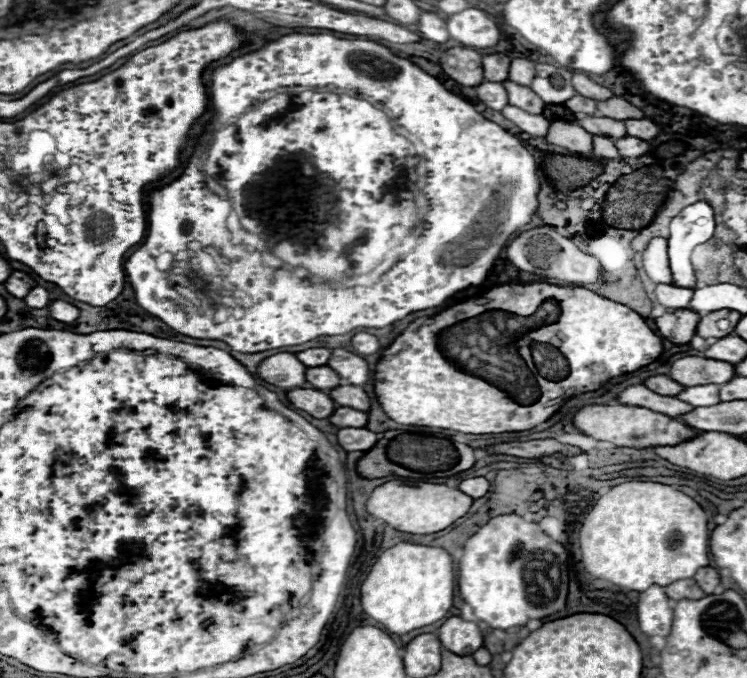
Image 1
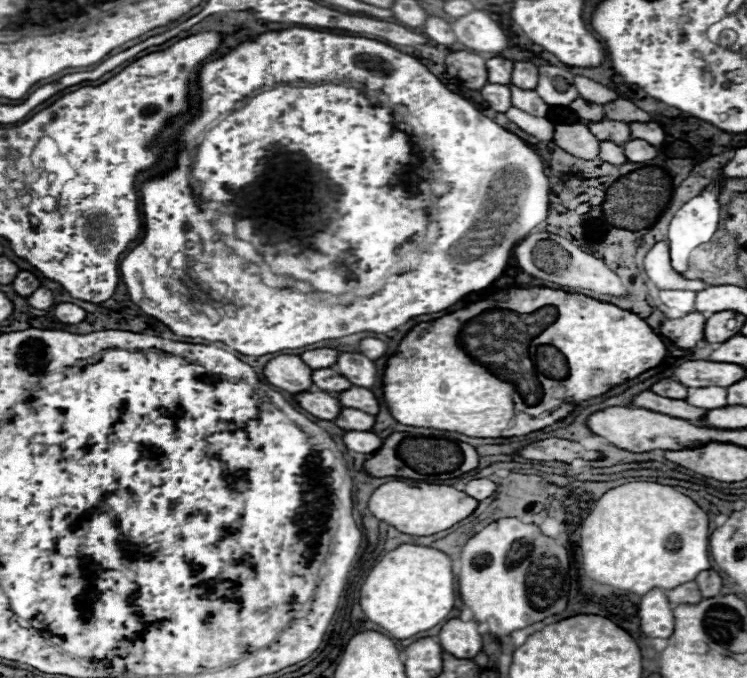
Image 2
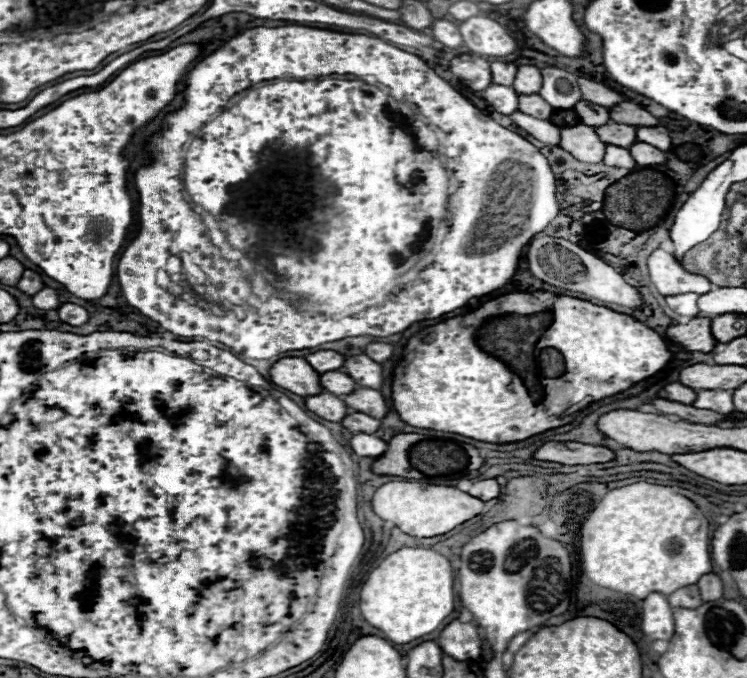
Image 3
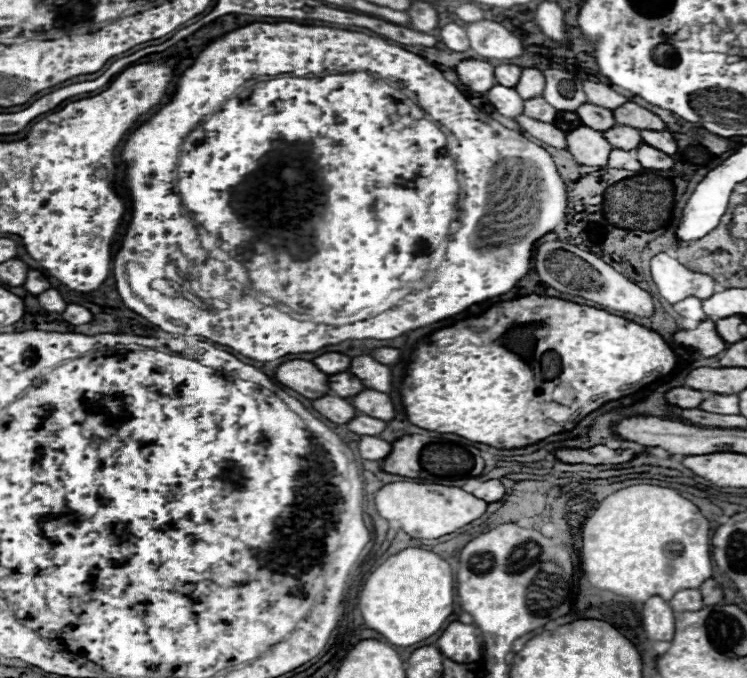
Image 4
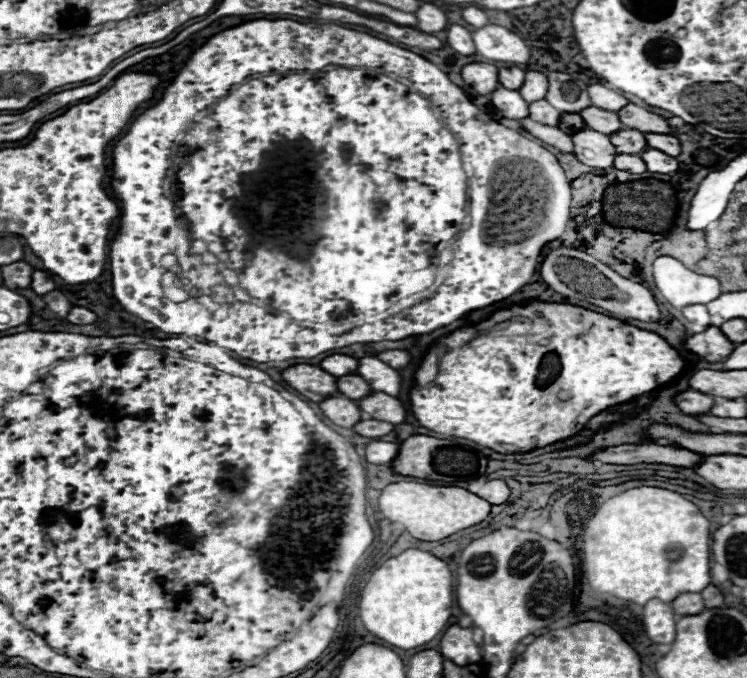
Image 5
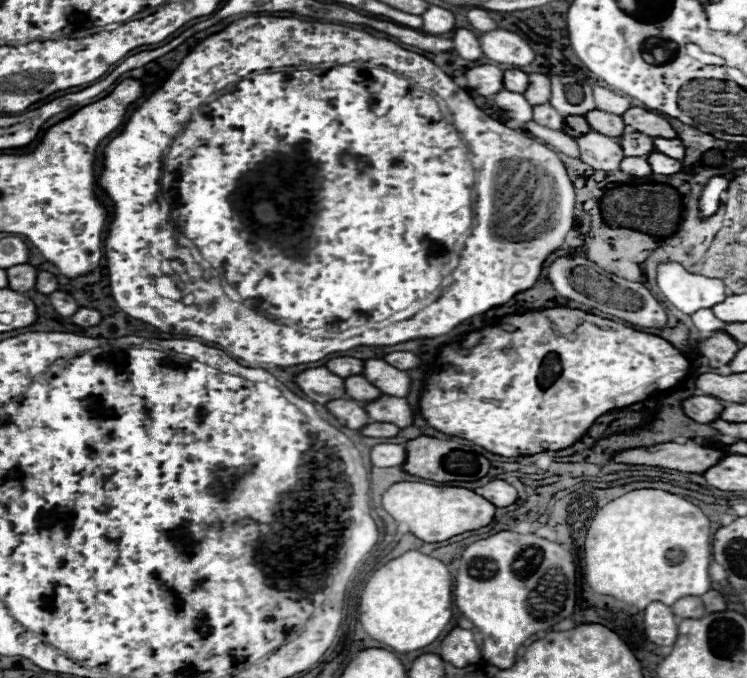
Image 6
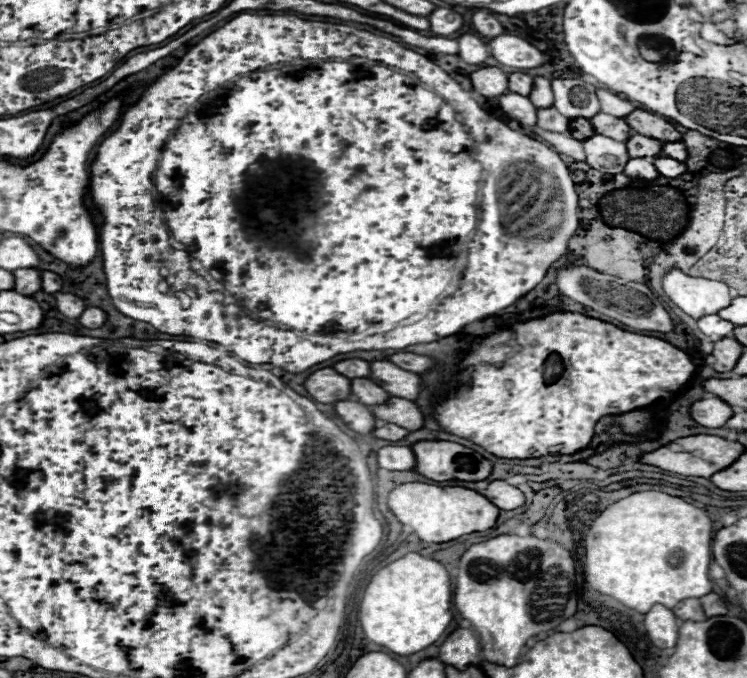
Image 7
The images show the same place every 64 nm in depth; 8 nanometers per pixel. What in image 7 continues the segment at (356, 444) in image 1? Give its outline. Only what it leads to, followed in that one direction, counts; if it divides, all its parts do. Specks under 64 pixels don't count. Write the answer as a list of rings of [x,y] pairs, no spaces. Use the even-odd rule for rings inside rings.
[[[384,446],[378,450],[378,466],[386,470],[398,470],[398,472],[414,470],[416,456],[406,446]]]

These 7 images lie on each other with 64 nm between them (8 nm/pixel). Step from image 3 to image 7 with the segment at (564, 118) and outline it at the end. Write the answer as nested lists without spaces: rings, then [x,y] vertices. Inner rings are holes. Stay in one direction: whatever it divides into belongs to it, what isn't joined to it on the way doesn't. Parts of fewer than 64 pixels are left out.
[[[576,118],[576,120],[570,120],[570,134],[572,138],[576,140],[586,140],[590,138],[592,134],[596,134],[594,126],[590,120],[584,120],[584,118]]]

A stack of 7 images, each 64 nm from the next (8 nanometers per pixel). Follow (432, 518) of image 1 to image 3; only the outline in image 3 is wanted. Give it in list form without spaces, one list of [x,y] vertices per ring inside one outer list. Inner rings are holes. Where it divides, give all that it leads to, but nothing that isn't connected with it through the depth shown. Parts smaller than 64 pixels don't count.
[[[388,482],[374,492],[372,510],[382,520],[396,524],[404,534],[416,538],[432,538],[438,534],[446,534],[456,526],[460,526],[462,522],[478,516],[484,510],[484,502],[454,486],[434,486],[420,482]]]

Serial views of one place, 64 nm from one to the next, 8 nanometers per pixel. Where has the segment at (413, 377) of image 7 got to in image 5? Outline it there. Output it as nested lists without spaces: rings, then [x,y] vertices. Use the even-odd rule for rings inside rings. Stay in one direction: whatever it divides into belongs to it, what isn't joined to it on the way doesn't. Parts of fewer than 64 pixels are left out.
[[[360,358],[358,360],[358,376],[362,376],[374,392],[384,392],[388,396],[398,396],[402,390],[400,372],[384,366],[378,358]]]

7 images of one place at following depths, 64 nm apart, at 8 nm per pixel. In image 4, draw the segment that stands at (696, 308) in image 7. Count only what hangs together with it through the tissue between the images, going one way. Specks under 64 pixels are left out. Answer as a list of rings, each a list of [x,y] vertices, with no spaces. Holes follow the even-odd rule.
[[[656,254],[650,262],[652,280],[664,300],[676,304],[688,296],[706,300],[716,292],[716,282],[700,272],[688,270],[670,254]]]

